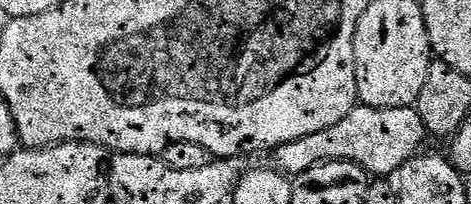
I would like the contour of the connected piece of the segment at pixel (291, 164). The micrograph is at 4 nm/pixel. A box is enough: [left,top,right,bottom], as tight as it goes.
[274,104,428,179]

